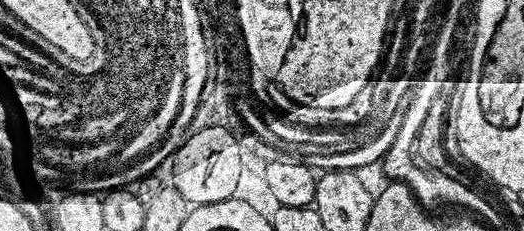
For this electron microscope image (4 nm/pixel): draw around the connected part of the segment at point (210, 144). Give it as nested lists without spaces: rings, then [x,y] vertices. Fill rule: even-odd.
[[[198,126],[198,131],[173,155],[171,185],[183,193],[191,205],[218,203],[233,198],[235,193],[235,181],[243,151],[242,148],[237,148],[237,139],[227,128],[217,126]]]

